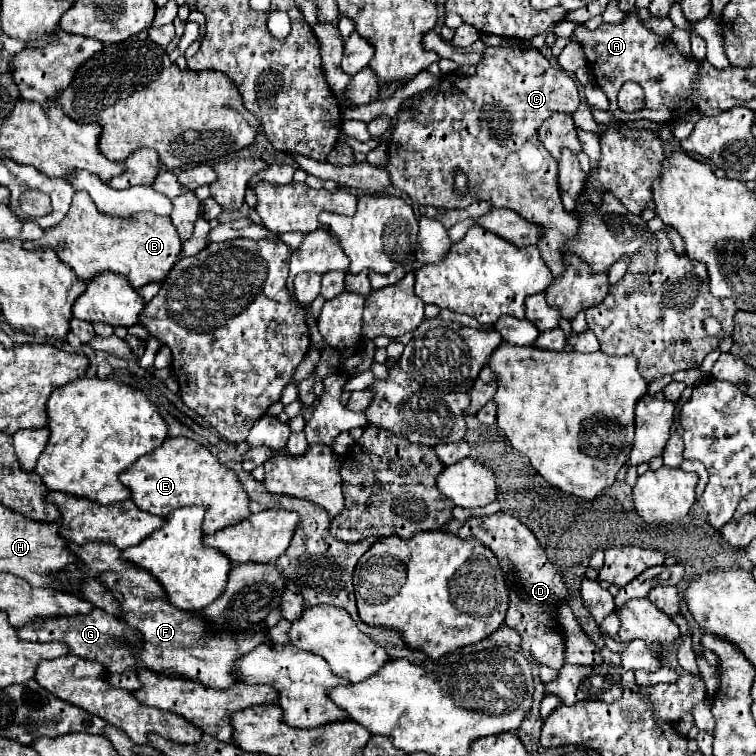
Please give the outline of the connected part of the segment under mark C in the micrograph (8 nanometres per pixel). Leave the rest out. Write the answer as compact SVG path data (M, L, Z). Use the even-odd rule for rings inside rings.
M488 48L484 50L484 62L476 66L476 76L466 78L458 72L444 74L436 88L430 88L414 96L412 110L398 114L394 134L388 142L388 174L392 184L404 190L414 202L440 208L466 208L476 200L486 200L496 208L510 208L534 224L546 228L542 244L538 244L544 262L554 278L564 272L564 256L572 252L572 242L578 234L578 220L562 208L558 188L558 164L542 148L538 140L538 128L554 112L572 114L580 104L580 96L574 78L550 66L550 62L538 50L522 48ZM460 168L468 176L466 196L454 192L454 170Z

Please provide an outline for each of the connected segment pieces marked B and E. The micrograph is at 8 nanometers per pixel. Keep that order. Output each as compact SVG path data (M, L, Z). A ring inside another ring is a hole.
M80 190L74 194L72 206L64 220L48 230L44 230L42 238L24 244L26 248L50 248L58 254L58 258L76 272L82 282L92 280L102 272L122 274L132 288L142 288L150 282L160 282L166 278L170 268L174 266L182 242L178 240L178 232L170 224L168 216L144 214L132 218L120 218L106 212L100 212L92 198Z
M166 438L162 442L162 446L158 446L154 452L138 458L130 468L126 468L126 472L120 474L120 482L130 490L130 500L142 508L148 514L154 516L168 516L172 510L180 508L180 506L202 506L206 510L204 514L204 522L202 522L202 532L204 534L214 534L226 526L238 524L242 520L246 520L250 516L248 504L250 498L246 496L242 484L238 484L238 478L234 476L232 470L228 470L226 466L222 466L218 462L216 456L212 456L204 446L200 446L194 440L188 438Z

